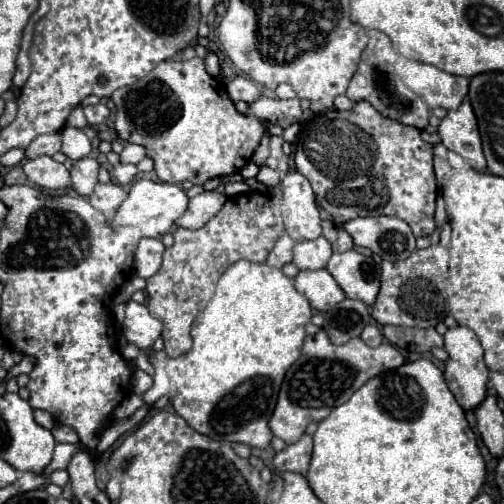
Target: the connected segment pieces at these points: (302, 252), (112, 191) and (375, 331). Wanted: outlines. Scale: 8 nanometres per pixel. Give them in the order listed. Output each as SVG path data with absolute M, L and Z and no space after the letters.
M324 236L310 242L298 242L294 246L294 264L300 270L326 268L330 256L332 256L332 246Z
M108 182L108 184L96 184L94 192L88 196L88 202L104 212L108 218L116 212L116 208L124 202L126 198L126 188L120 186L118 182Z
M368 324L364 328L364 332L360 334L360 338L368 344L368 346L380 346L384 342L384 336L382 336L382 330L376 326L376 324Z

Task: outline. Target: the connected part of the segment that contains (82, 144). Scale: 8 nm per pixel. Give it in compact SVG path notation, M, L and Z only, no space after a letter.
M66 126L60 132L60 136L62 136L62 154L66 154L66 158L76 161L89 155L92 145L84 130Z

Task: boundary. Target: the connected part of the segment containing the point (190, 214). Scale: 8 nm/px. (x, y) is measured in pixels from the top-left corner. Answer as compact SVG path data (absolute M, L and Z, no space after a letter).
M200 192L198 196L194 196L188 204L188 210L186 214L182 214L176 224L178 226L184 226L184 228L200 228L204 226L226 202L228 198L220 192Z

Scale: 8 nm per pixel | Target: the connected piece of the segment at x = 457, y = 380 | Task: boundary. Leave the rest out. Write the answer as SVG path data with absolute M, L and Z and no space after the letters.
M464 326L448 328L444 334L444 348L448 352L448 360L444 362L444 378L448 388L466 412L476 410L488 396L488 366L484 364L484 350L478 336Z

